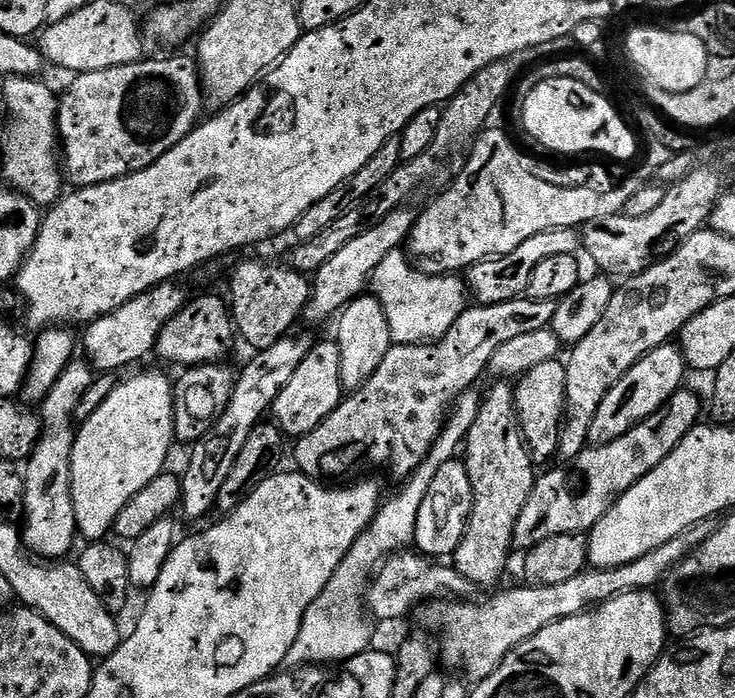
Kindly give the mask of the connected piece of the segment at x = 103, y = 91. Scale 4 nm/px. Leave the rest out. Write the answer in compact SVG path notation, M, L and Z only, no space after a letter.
M191 55L188 56L168 56L165 60L145 58L133 64L114 66L110 70L82 72L73 79L76 81L65 90L64 96L62 92L58 100L58 144L62 149L62 171L65 181L69 185L72 184L71 187L73 189L98 186L99 184L116 180L119 176L127 176L129 172L141 172L141 170L150 167L154 162L158 162L158 158L162 158L162 154L166 154L166 150L178 146L178 142L182 142L182 138L190 135L193 128L201 123L202 117L205 115L203 112L206 112L206 101L200 79L200 69L197 61Z

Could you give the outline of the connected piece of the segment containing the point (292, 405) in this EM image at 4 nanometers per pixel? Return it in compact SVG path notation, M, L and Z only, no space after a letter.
M328 338L313 343L310 354L294 370L294 378L282 386L282 390L274 398L270 409L271 419L280 427L281 432L288 438L299 438L314 430L322 421L335 410L346 395L342 382L342 354L335 339Z

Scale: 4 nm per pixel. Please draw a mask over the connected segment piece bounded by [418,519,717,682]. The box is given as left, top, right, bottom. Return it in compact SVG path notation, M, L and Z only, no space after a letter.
M715 519L698 522L682 534L678 534L678 538L670 538L666 546L658 546L658 550L650 550L650 554L642 554L642 558L626 562L626 566L617 568L589 566L584 571L574 574L574 578L569 578L567 582L557 582L554 586L533 584L523 586L524 588L512 588L509 592L500 592L497 596L482 601L481 604L471 604L471 599L468 598L459 602L449 602L441 598L425 603L419 609L418 615L429 624L425 624L429 629L435 629L438 633L438 640L442 645L443 663L445 660L448 664L464 664L463 675L469 681L479 682L490 678L490 674L498 670L506 654L510 654L510 650L514 650L519 644L538 634L538 630L559 620L576 616L580 612L587 612L589 608L605 604L615 596L655 589L671 572L674 565L682 563L685 556L689 556L694 549L702 546L702 542L706 542L706 538L710 538L710 534L714 534L716 525Z

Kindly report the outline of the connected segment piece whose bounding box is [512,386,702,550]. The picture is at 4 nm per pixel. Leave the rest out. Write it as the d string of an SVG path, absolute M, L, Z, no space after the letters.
M684 386L658 411L650 414L650 418L638 422L629 432L622 434L622 438L609 444L584 448L575 460L561 463L561 468L549 467L544 470L549 472L541 471L526 506L522 508L522 514L518 514L513 545L517 549L527 550L558 534L591 533L606 510L610 510L610 506L614 506L614 502L618 502L630 486L646 478L654 466L662 463L701 420L700 400L688 386Z

